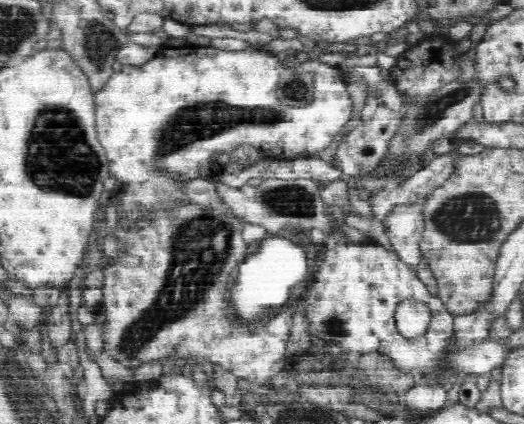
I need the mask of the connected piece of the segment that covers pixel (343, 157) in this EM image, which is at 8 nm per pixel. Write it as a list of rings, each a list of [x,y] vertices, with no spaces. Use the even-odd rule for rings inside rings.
[[[380,102],[369,121],[360,122],[341,139],[336,150],[336,159],[341,173],[347,173],[347,175],[355,177],[377,170],[379,162],[386,158],[386,151],[389,150],[390,141],[395,134],[398,134],[402,125],[401,113],[394,113],[386,104]]]

